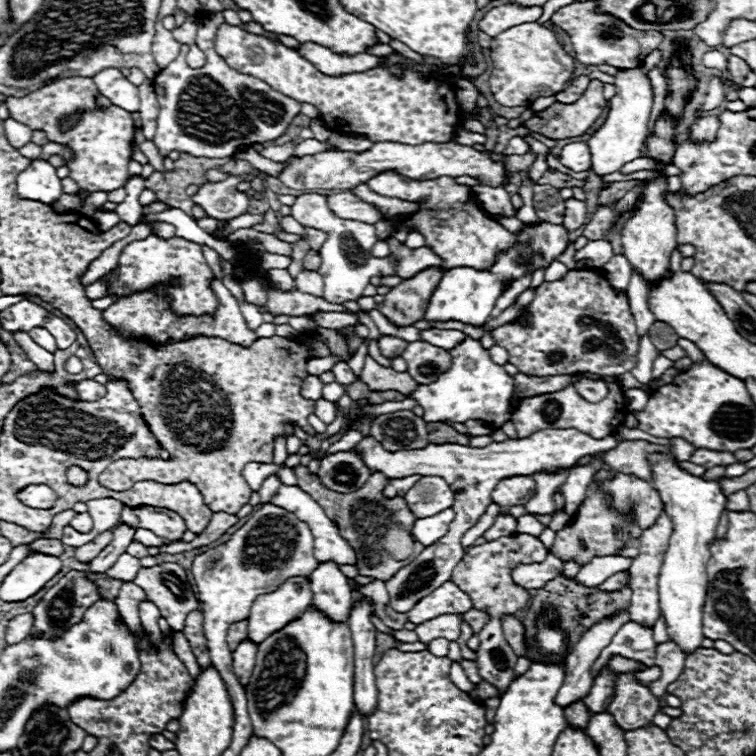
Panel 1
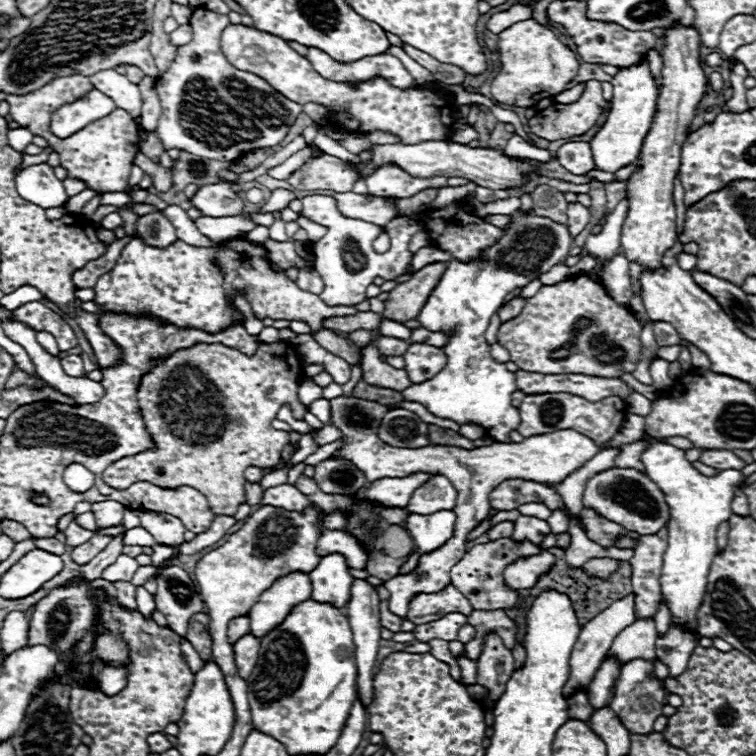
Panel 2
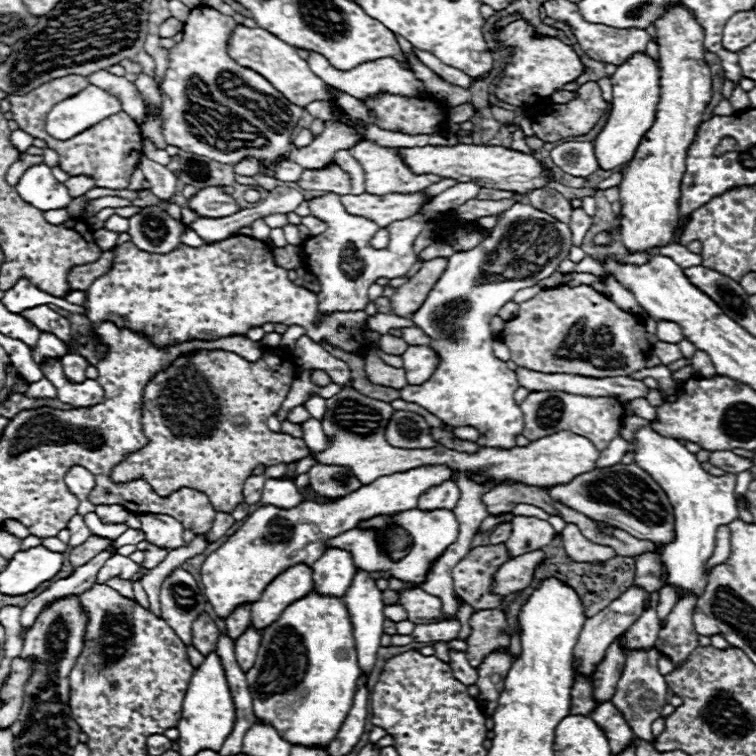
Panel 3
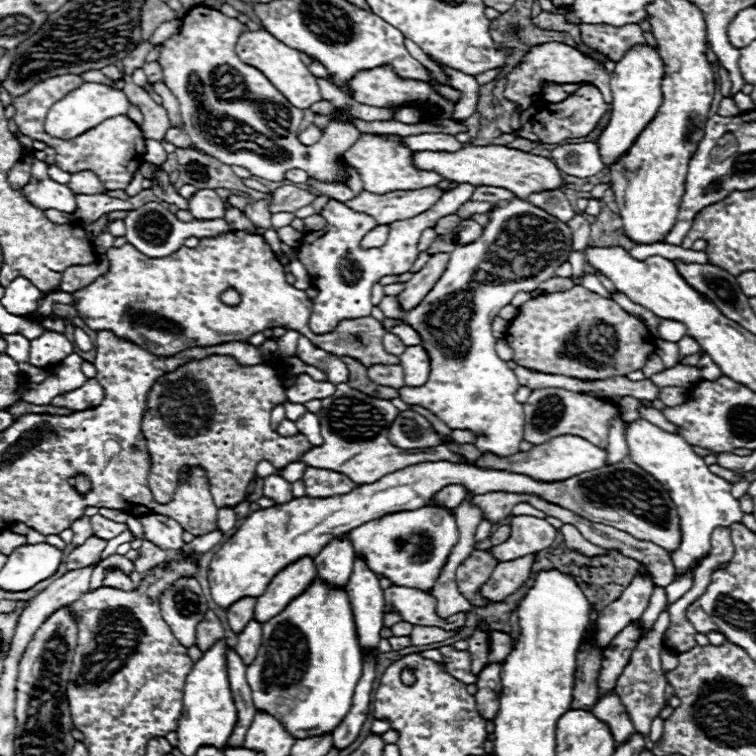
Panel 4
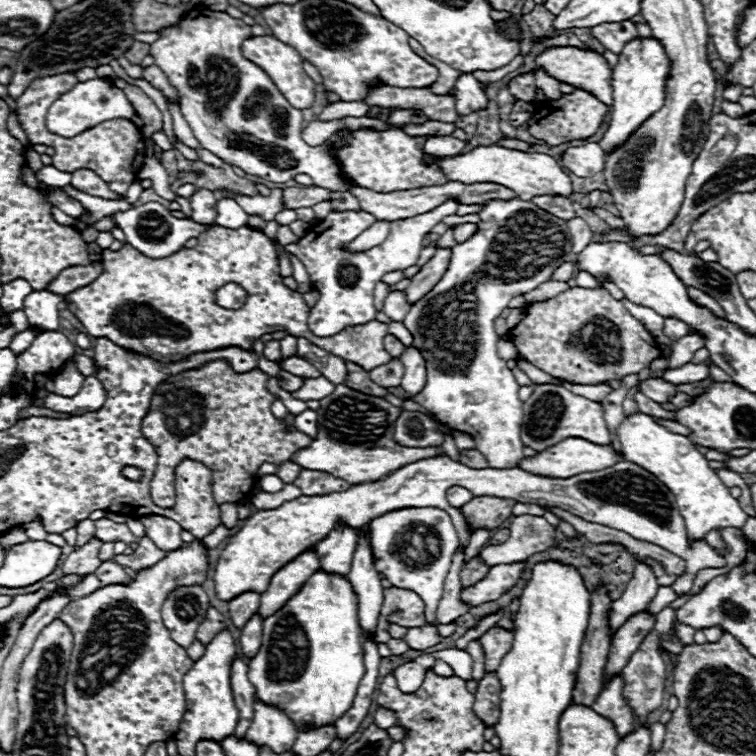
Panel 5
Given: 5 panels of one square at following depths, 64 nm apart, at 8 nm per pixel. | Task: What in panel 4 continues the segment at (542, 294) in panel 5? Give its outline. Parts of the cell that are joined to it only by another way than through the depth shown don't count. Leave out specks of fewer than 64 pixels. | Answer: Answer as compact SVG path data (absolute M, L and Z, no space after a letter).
M580 276L576 282L574 282L574 280L570 280L570 278L552 278L552 280L548 280L546 284L540 284L540 288L536 288L536 290L534 290L534 296L546 294L546 292L570 290L570 288L574 288L574 286L578 286L578 284L582 284L582 276Z

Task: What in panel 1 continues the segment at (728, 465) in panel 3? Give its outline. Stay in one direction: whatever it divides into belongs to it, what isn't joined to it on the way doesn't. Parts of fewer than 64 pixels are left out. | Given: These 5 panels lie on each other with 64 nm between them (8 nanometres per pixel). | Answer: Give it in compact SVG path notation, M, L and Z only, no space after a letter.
M700 448L700 450L696 450L696 452L690 456L690 462L700 464L700 466L704 466L704 468L710 468L710 466L718 466L718 464L728 466L728 464L734 464L734 462L738 462L738 460L734 458L732 452L712 452L712 450Z

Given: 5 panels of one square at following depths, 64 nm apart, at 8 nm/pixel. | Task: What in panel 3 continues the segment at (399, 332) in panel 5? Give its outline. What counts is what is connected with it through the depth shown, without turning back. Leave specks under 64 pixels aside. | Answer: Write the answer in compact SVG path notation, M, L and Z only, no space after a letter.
M412 326L412 328L404 328L402 330L402 338L412 346L412 344L430 344L430 336L426 336L424 332L420 332L420 328Z

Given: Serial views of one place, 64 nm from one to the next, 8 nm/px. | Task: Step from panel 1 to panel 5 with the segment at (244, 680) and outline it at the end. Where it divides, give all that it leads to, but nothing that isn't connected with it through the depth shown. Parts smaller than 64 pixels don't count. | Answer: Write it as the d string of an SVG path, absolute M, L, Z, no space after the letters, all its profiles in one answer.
M254 614L242 628L242 634L240 634L240 648L242 648L242 654L248 656L248 658L254 658L262 646L262 618L258 614Z

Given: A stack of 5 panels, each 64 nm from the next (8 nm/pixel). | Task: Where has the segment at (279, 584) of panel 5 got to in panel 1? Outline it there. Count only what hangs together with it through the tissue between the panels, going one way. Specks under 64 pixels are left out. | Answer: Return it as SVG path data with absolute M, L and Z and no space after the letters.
M290 578L278 590L258 596L248 616L248 640L260 644L260 640L266 640L272 632L284 628L284 624L300 618L310 602L312 592L306 578Z

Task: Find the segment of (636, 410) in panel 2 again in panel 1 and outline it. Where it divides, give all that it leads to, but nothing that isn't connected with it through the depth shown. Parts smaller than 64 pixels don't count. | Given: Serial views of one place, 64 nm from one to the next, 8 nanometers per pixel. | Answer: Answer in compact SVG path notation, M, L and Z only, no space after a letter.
M628 388L628 390L624 390L624 398L626 398L628 410L644 410L648 394L640 388Z

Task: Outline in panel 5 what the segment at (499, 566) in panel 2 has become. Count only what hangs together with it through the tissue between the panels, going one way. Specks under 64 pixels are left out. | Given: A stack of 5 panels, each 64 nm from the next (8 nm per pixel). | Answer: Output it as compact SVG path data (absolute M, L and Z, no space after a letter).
M474 556L470 562L466 562L460 570L460 582L462 582L462 588L468 588L472 584L476 584L478 580L482 580L486 574L488 574L490 566L484 564L484 560L480 556Z

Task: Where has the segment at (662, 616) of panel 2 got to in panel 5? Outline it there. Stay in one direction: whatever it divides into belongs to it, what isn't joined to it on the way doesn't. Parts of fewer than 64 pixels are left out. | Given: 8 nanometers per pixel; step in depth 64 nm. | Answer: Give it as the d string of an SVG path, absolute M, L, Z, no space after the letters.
M448 456L426 458L414 464L408 464L382 480L352 486L346 492L334 492L324 496L300 496L296 500L284 502L274 510L258 510L246 518L246 524L238 530L238 534L226 544L216 566L214 566L214 590L216 596L224 602L240 596L240 592L258 592L262 594L270 584L270 578L290 560L300 556L306 550L314 550L324 536L340 522L350 528L358 528L386 512L400 508L434 507L446 510L452 519L460 539L460 546L466 548L471 533L459 511L446 502L446 490L450 486L464 486L474 496L498 496L498 498L514 498L516 502L530 502L540 506L564 508L584 520L616 528L620 532L630 534L636 540L644 540L666 548L672 554L678 554L686 560L686 572L672 584L676 594L686 594L692 590L696 572L702 568L720 568L726 564L704 540L696 544L688 544L684 520L678 512L676 500L672 492L650 472L644 468L624 460L614 464L612 468L604 468L598 472L584 472L572 478L544 478L534 476L530 472L510 468L468 468L460 462L450 460Z

